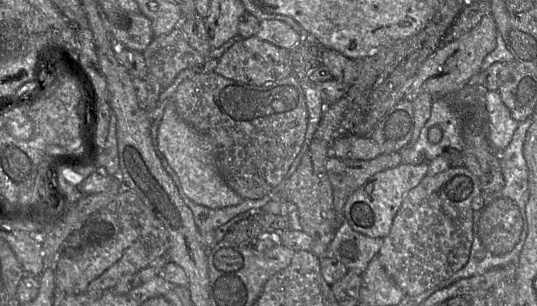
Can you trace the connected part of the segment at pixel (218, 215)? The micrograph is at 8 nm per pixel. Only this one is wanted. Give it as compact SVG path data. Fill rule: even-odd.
M158 130L156 131L155 138L155 151L157 156L159 157L163 168L172 178L179 195L183 198L183 202L190 208L193 213L193 218L196 226L198 227L200 232L208 232L215 231L218 227L228 222L230 219L235 217L236 215L246 212L251 209L251 213L257 214L260 212L259 208L262 208L266 203L276 197L276 194L279 194L284 187L285 183L291 178L291 176L295 173L297 168L299 167L301 161L301 154L299 153L292 163L290 169L281 180L281 182L275 186L268 194L260 199L243 199L241 203L234 206L228 206L219 209L211 209L191 201L183 192L179 178L174 170L170 167L167 162L165 156L160 152L158 148L157 142Z

